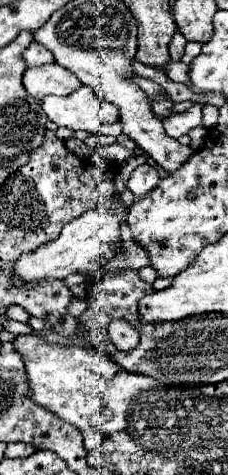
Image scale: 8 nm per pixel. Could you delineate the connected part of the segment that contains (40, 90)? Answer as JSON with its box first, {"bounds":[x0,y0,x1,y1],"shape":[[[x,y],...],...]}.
{"bounds":[23,64,81,100],"shape":[[[47,64],[27,68],[23,74],[23,86],[35,100],[43,100],[43,96],[49,94],[67,96],[75,92],[81,86],[81,82],[73,72],[61,68],[59,64]]]}

